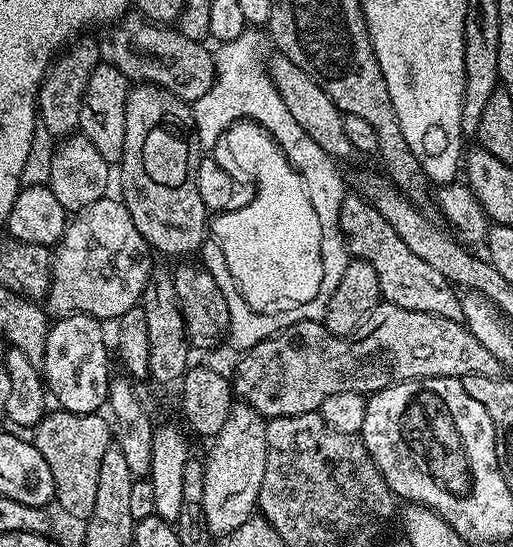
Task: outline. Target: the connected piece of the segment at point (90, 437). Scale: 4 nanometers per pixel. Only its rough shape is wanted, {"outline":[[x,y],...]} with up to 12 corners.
{"outline":[[49,411],[34,443],[55,503],[94,514],[98,473],[114,432],[103,415]]}

